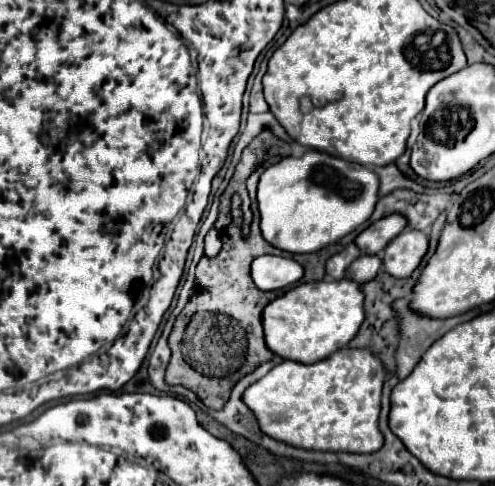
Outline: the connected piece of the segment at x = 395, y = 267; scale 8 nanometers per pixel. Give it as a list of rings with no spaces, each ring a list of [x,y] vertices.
[[[405,229],[385,247],[383,267],[393,277],[409,277],[419,267],[427,249],[429,249],[429,237],[423,231]]]

